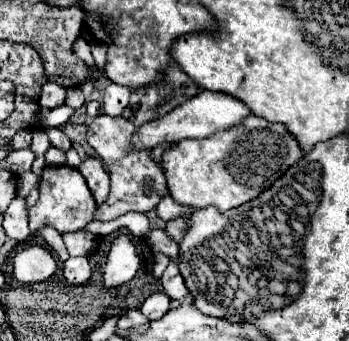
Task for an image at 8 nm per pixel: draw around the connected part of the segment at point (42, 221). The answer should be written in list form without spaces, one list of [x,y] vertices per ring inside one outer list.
[[[68,165],[46,167],[40,177],[40,197],[30,207],[30,231],[40,231],[44,227],[54,227],[58,233],[80,231],[94,219],[94,211],[94,197],[78,169]]]

